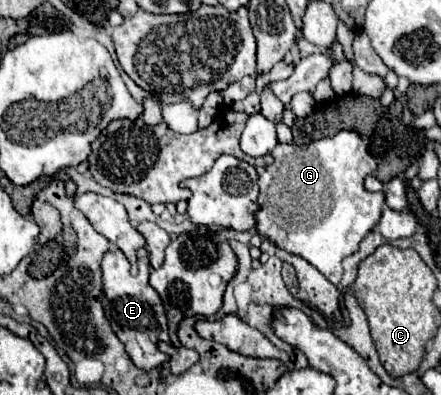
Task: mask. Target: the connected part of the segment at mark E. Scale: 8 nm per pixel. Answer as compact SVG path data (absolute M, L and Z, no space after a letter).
M145 248L137 252L137 266L133 268L125 254L121 250L109 250L105 252L101 260L103 270L103 296L105 302L105 316L115 332L115 336L125 344L125 350L131 358L131 362L141 370L153 370L169 360L167 354L163 354L157 348L157 342L169 342L167 336L167 320L165 320L165 308L161 304L161 298L157 292L149 286L149 254Z

